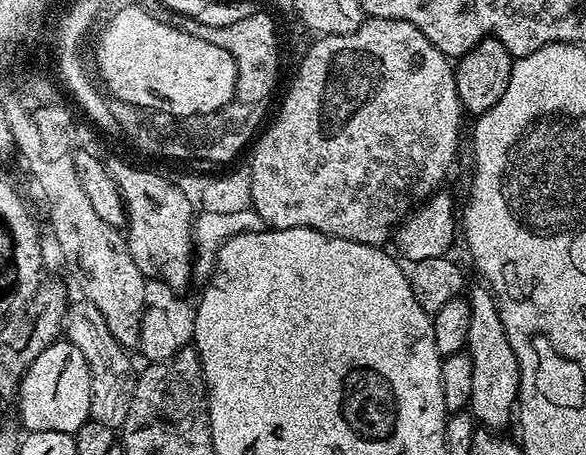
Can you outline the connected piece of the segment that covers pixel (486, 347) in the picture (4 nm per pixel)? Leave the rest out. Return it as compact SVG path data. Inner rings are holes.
M471 287L468 292L472 323L468 326L468 338L465 351L472 358L472 398L469 413L483 429L502 430L505 424L511 423L518 402L518 379L522 371L516 362L516 354L512 350L512 342L508 342L508 334L504 322L500 322L498 300L489 287Z

